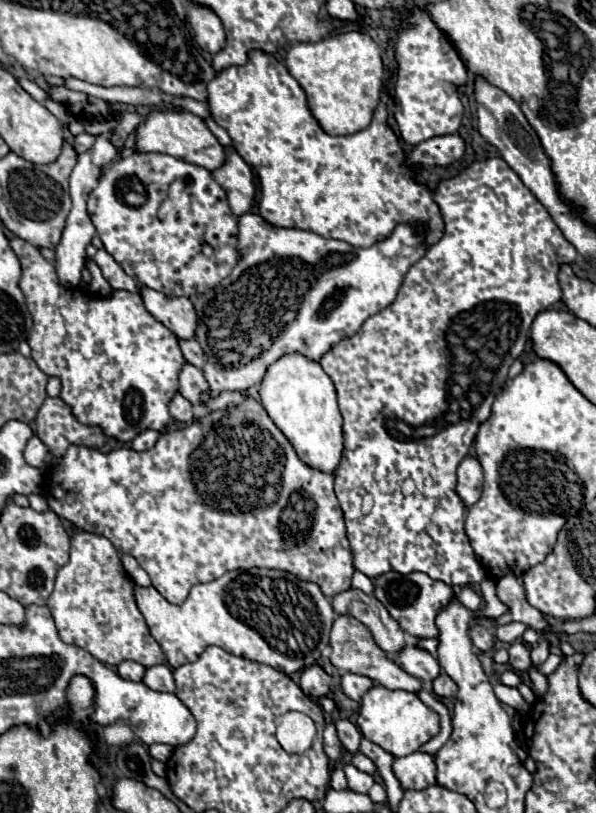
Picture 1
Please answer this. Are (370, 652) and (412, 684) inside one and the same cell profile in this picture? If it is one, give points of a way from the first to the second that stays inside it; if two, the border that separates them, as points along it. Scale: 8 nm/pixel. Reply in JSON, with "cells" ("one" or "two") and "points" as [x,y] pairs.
{"cells":"one","points":[[390,668]]}

